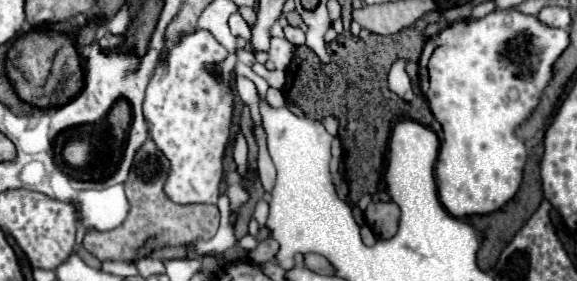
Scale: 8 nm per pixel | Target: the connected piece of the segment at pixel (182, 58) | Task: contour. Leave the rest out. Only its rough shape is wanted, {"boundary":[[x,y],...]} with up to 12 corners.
{"boundary":[[210,31],[166,47],[142,111],[164,193],[216,203],[234,113]]}

